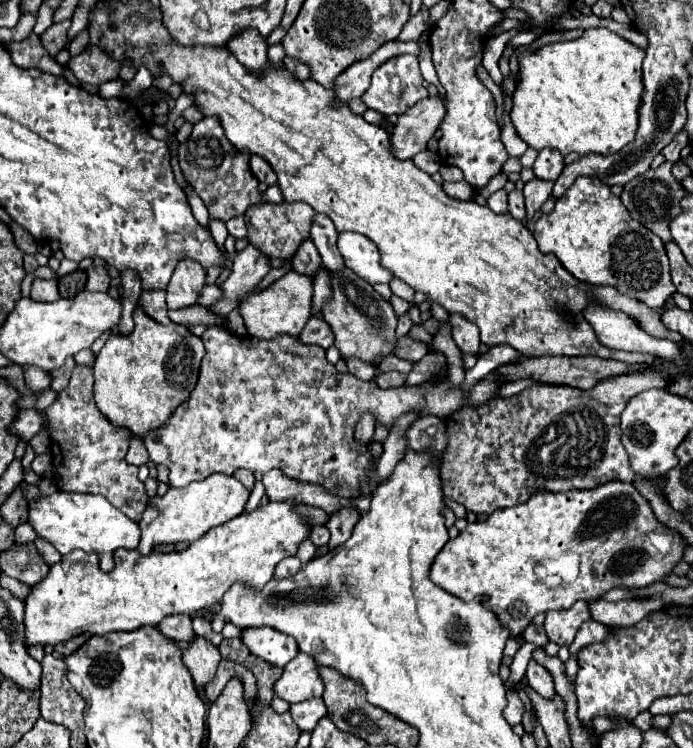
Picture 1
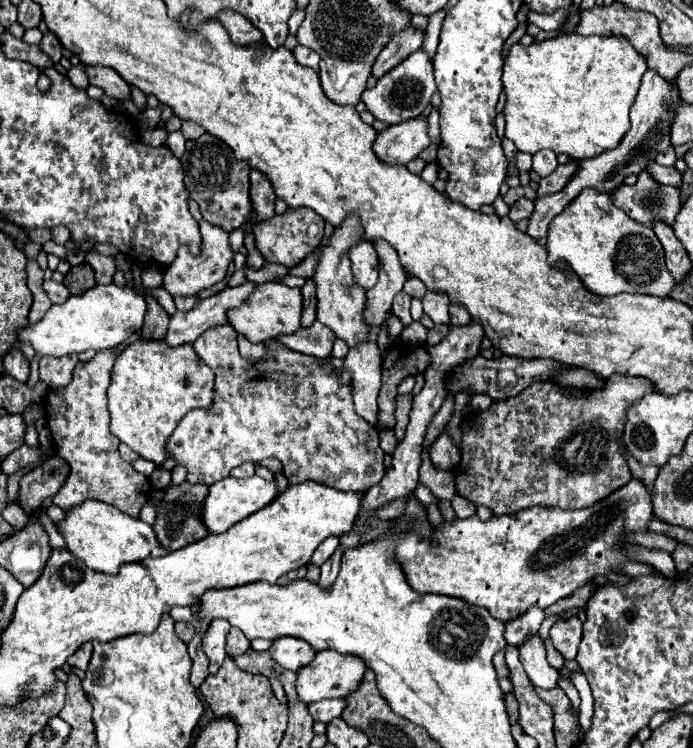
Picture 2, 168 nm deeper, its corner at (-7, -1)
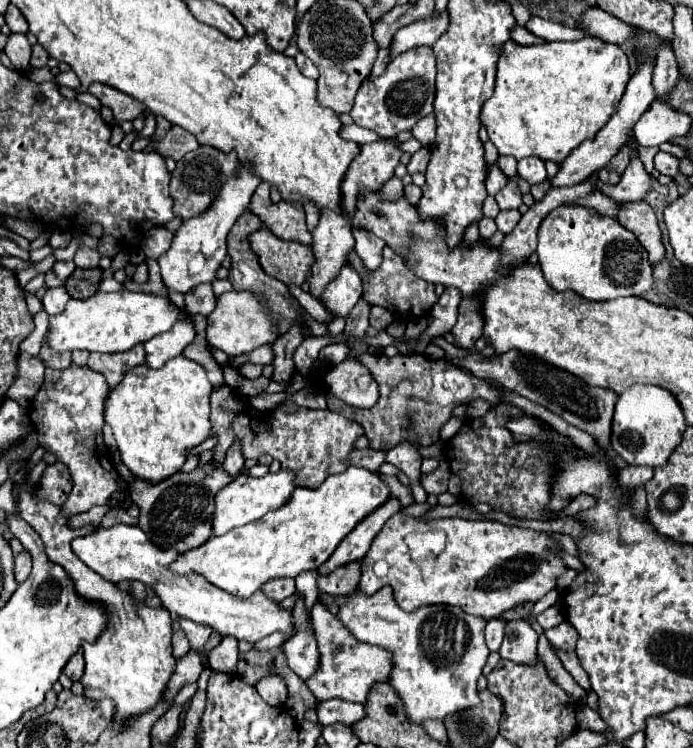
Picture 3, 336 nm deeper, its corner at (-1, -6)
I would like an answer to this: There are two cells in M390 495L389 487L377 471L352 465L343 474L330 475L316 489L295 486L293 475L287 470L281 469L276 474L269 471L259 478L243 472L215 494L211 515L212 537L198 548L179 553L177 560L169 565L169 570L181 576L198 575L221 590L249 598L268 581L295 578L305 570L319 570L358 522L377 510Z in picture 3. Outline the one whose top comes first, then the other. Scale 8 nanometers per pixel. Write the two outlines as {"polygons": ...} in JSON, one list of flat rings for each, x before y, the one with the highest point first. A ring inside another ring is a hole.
{"polygons":[[[350,465,345,473,330,475,316,489,295,486,288,501,282,507,266,513,265,517,250,522,249,525,233,528,223,536,212,535,202,546,179,553,177,560,169,565,169,570,181,576,198,575,221,590,249,598,268,581,295,578,305,570,319,570,325,562,329,561,338,544,352,532,358,522,373,510,377,510,390,495,389,487,377,471]],[[282,469,276,474,269,471,259,478,252,478,243,472,238,478,231,479,214,497,214,510,211,515,213,535,223,536,233,528,249,525,250,522,265,517,266,513,282,507,290,498,294,487,293,475]]]}

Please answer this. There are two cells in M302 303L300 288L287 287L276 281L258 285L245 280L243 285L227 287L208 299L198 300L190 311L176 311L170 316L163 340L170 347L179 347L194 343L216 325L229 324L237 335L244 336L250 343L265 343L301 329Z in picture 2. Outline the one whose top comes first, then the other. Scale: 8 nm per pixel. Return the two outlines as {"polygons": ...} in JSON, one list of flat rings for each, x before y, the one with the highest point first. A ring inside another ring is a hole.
{"polygons":[[[245,280,243,285,227,287,208,299,198,300,190,311,176,311,170,316,166,336,163,337,166,345,179,347,194,343,208,329,228,324,227,311,243,304,255,292,256,285]],[[276,281,257,284,255,292,243,304,227,311,228,324,250,343,265,343,301,329,302,303,300,288,287,287]]]}

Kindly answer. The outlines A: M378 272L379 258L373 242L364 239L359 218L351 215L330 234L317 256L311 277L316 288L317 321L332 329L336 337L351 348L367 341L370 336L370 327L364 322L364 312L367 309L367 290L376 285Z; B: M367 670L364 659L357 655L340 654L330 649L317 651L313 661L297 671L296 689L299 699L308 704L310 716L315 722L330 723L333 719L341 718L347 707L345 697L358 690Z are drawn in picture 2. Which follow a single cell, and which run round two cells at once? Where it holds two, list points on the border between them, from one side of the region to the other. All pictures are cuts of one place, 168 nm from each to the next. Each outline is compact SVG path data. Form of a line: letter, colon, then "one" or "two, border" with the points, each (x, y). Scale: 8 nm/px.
A: two, border (365, 240), (357, 242), (349, 250), (348, 255), (351, 275), (356, 283), (366, 290)
B: two, border (344, 698), (326, 698), (308, 704)

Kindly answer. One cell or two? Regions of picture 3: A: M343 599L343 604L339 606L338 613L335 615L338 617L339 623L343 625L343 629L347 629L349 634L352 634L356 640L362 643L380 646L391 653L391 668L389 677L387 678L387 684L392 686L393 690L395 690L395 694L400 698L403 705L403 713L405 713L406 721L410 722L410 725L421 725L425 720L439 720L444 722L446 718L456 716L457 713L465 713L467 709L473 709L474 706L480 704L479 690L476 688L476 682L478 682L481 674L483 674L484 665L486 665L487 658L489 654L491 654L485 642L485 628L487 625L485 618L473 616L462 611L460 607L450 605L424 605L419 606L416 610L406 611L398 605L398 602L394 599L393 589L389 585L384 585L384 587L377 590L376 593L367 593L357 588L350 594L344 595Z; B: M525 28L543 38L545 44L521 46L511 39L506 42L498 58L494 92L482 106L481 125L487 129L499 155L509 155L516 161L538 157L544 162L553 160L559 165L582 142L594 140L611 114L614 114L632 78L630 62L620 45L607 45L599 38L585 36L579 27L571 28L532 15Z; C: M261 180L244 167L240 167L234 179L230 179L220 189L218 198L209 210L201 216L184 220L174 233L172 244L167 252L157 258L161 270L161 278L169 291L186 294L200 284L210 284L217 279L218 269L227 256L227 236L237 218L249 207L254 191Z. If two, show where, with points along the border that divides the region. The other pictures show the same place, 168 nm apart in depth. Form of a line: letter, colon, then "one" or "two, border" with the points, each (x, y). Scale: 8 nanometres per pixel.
A: one
B: two, border (585, 36), (574, 40), (545, 41)
C: one

